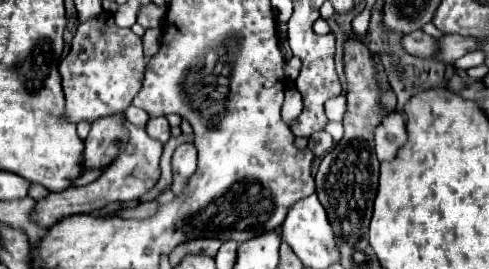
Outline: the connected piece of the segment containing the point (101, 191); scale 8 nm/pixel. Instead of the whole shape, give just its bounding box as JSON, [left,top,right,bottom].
[30,122,162,228]

